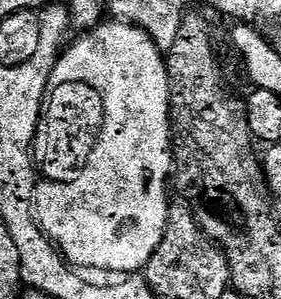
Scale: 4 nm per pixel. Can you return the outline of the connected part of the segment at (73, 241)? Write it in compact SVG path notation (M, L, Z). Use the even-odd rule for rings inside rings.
M108 20L77 38L80 39L72 47L69 45L56 61L56 67L48 81L48 96L44 100L40 123L36 129L34 161L40 177L36 184L34 203L36 221L73 267L84 272L105 270L108 274L116 274L112 276L136 276L147 267L156 249L162 244L168 222L168 190L170 194L170 179L174 174L172 122L168 118L168 68L161 51L157 50L150 36L128 22Z

